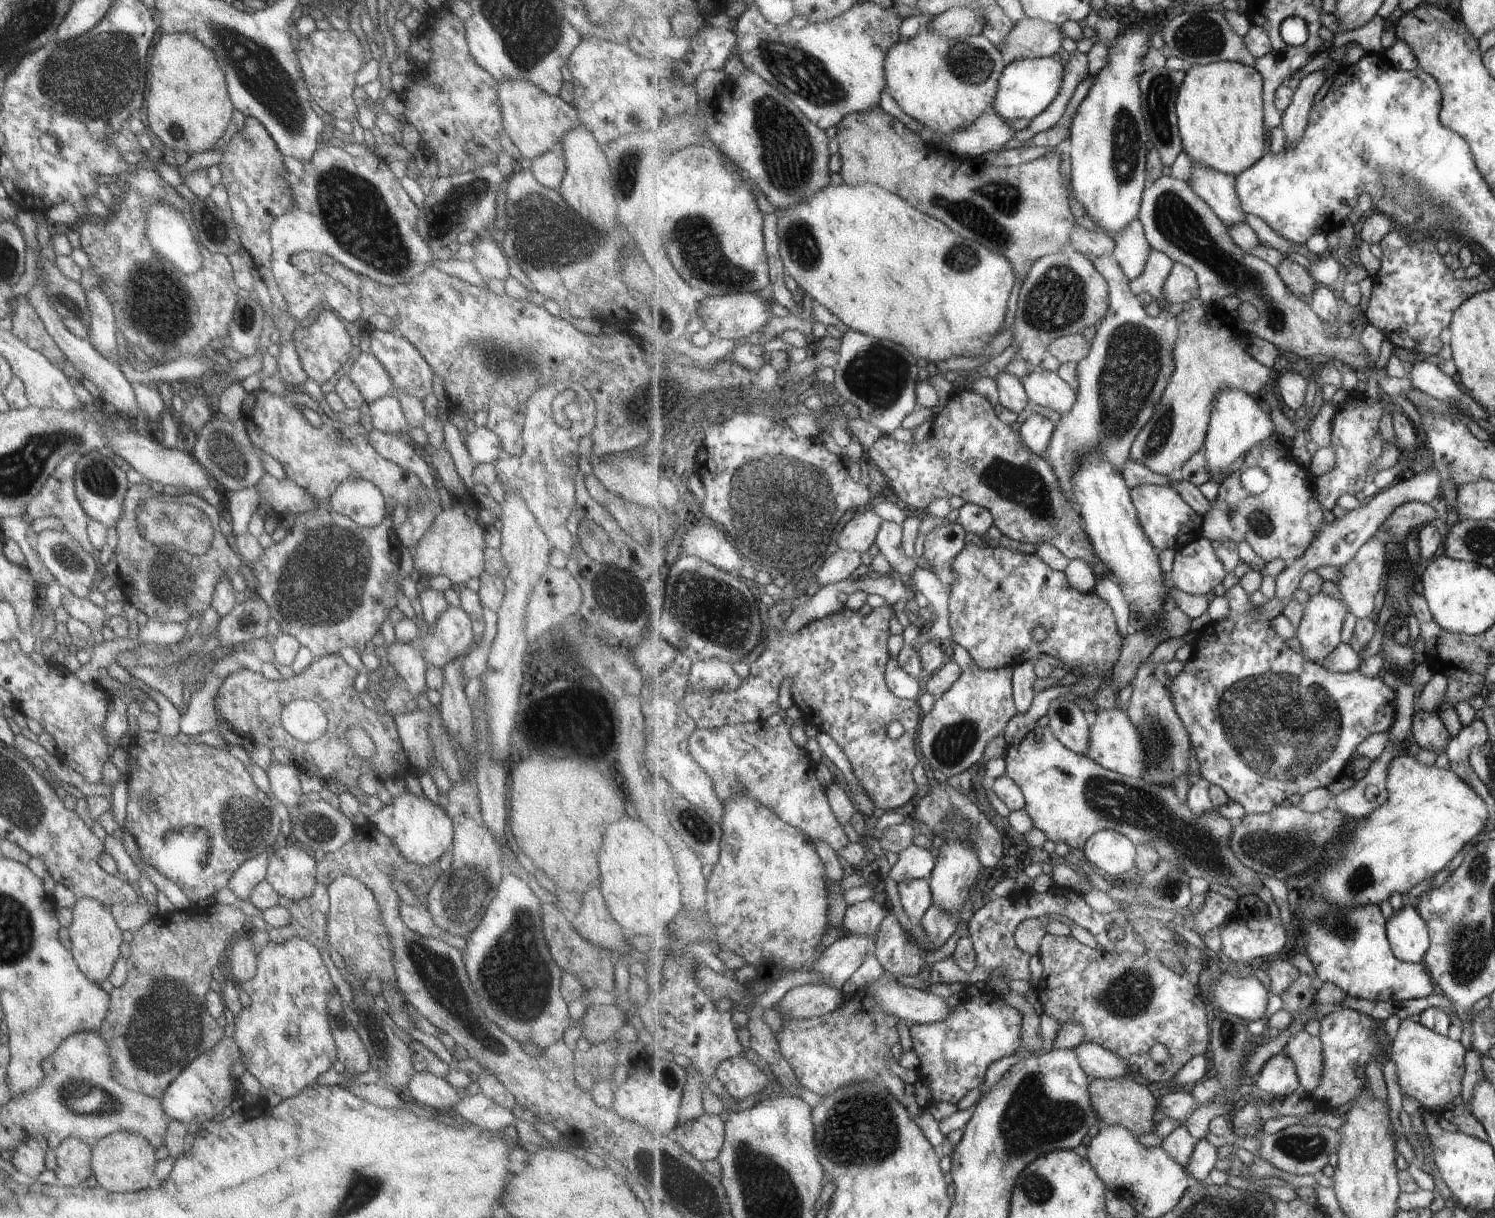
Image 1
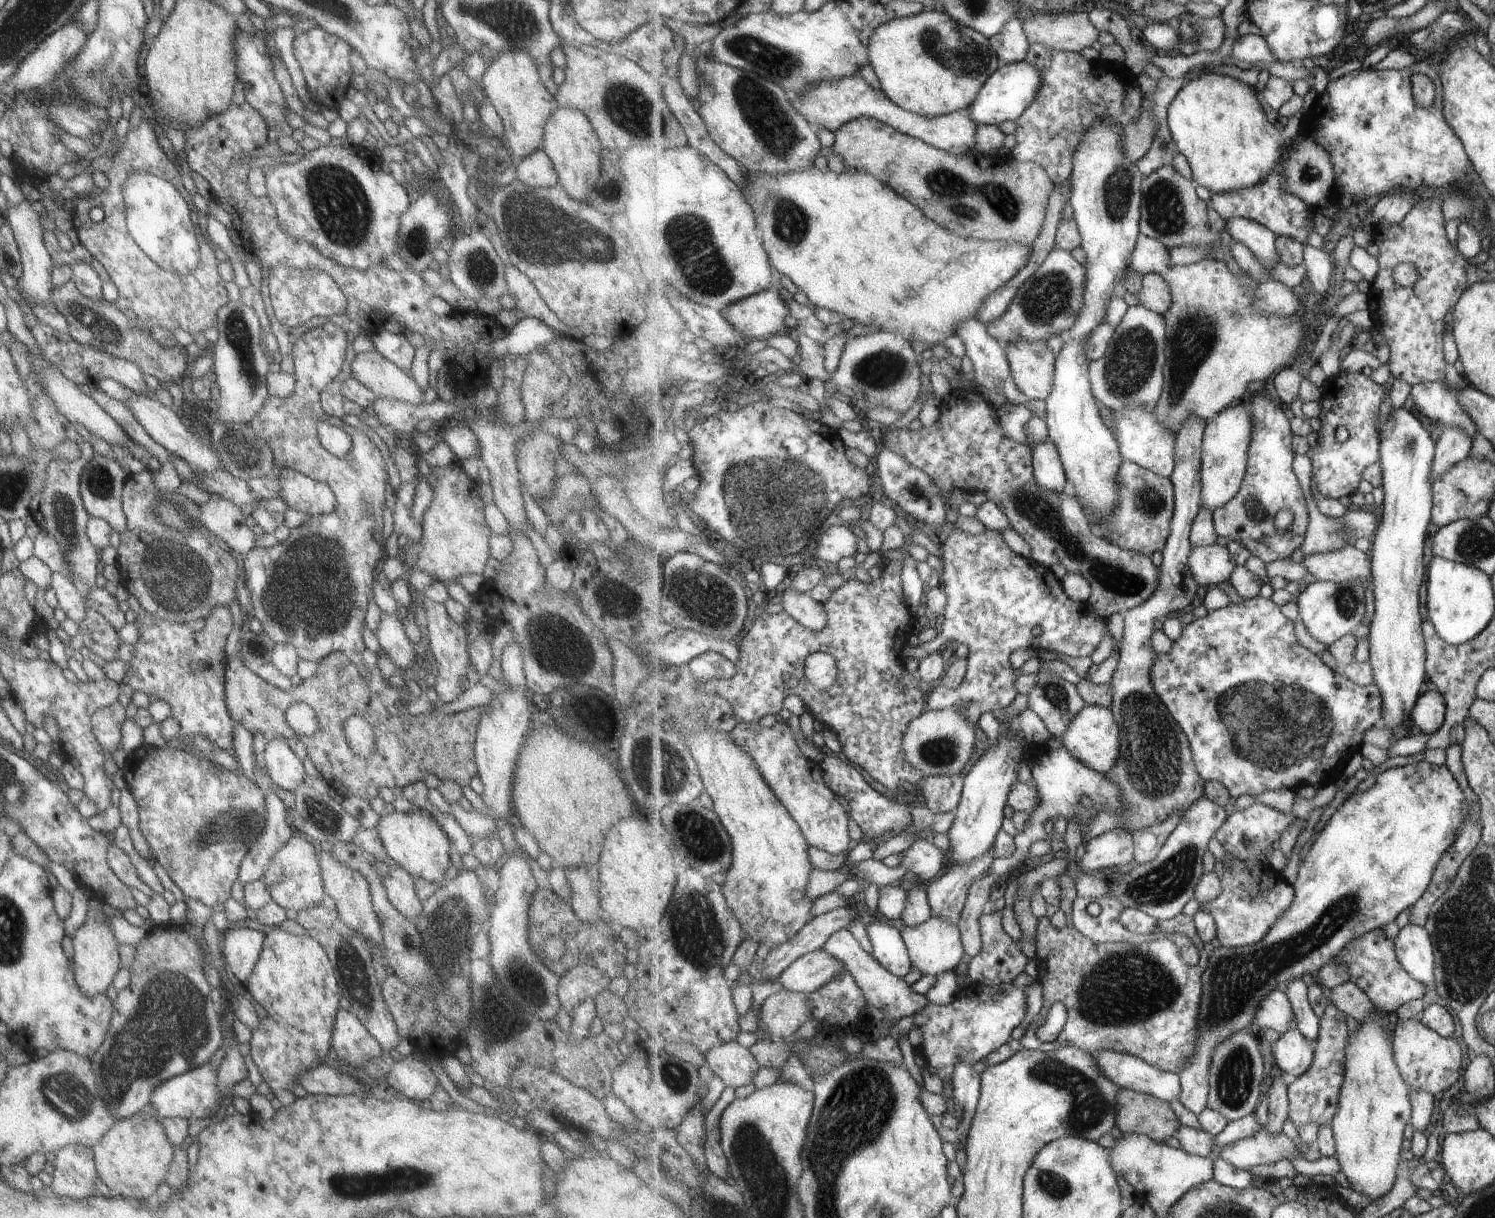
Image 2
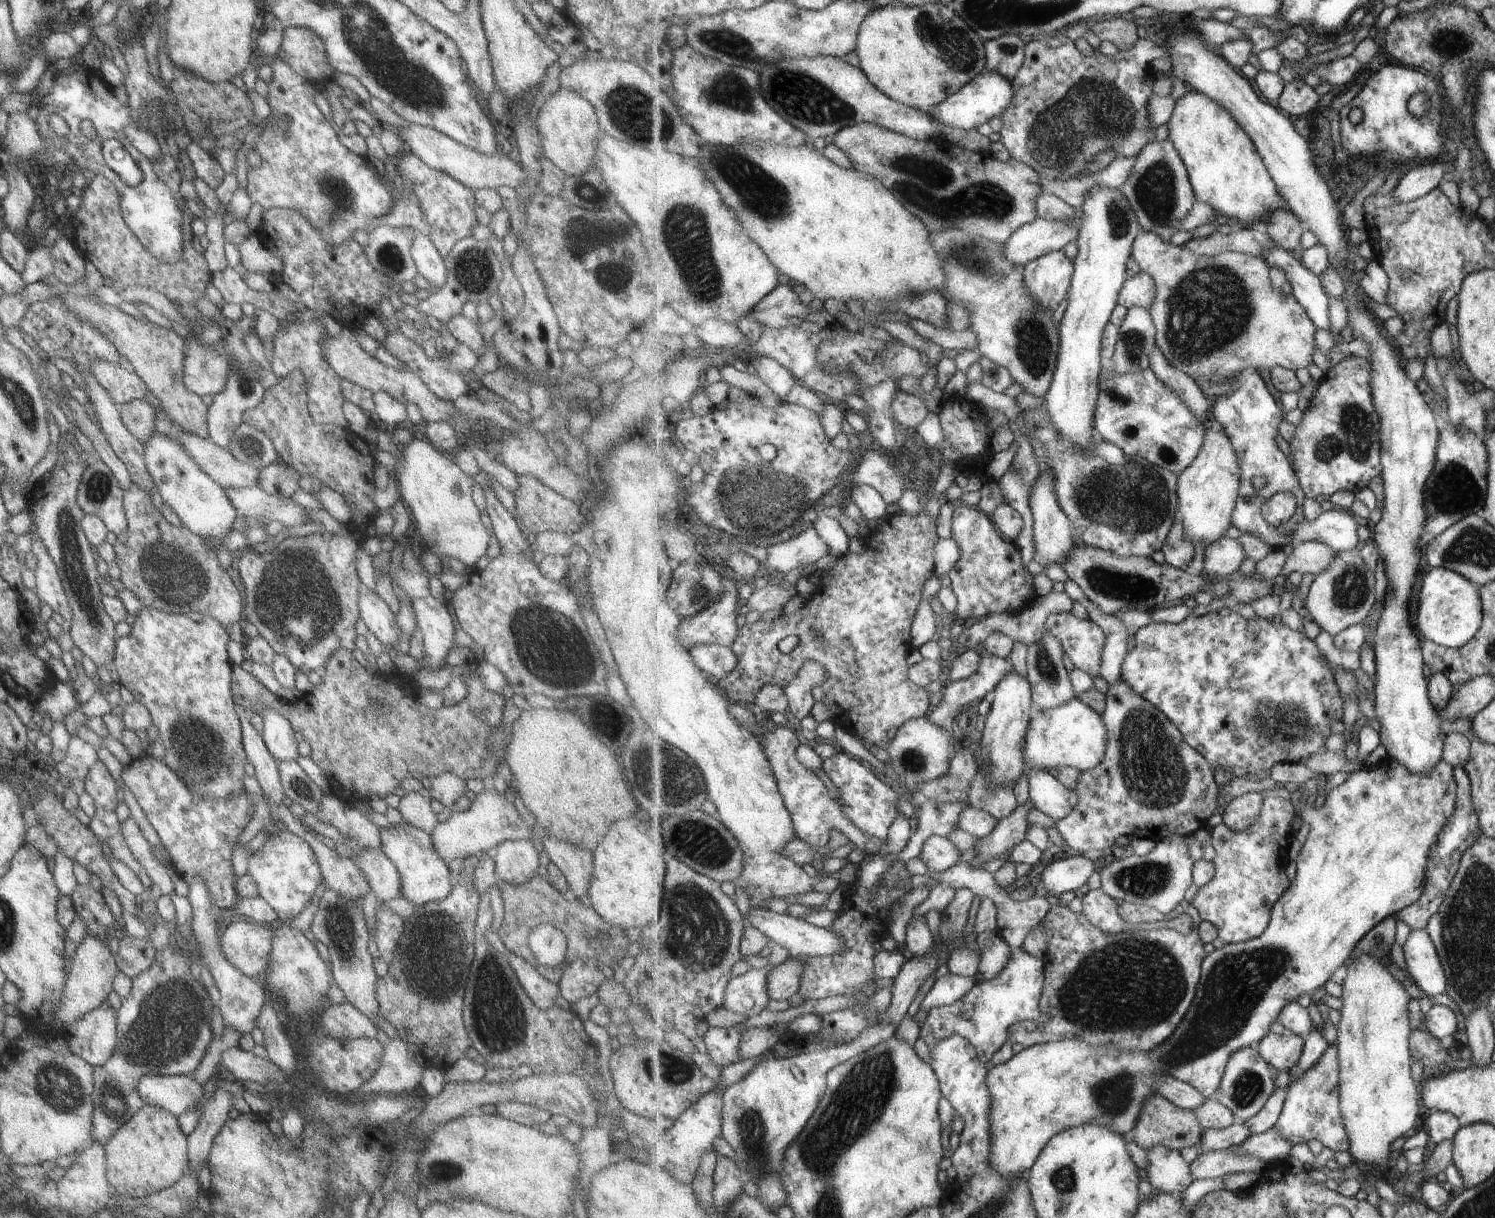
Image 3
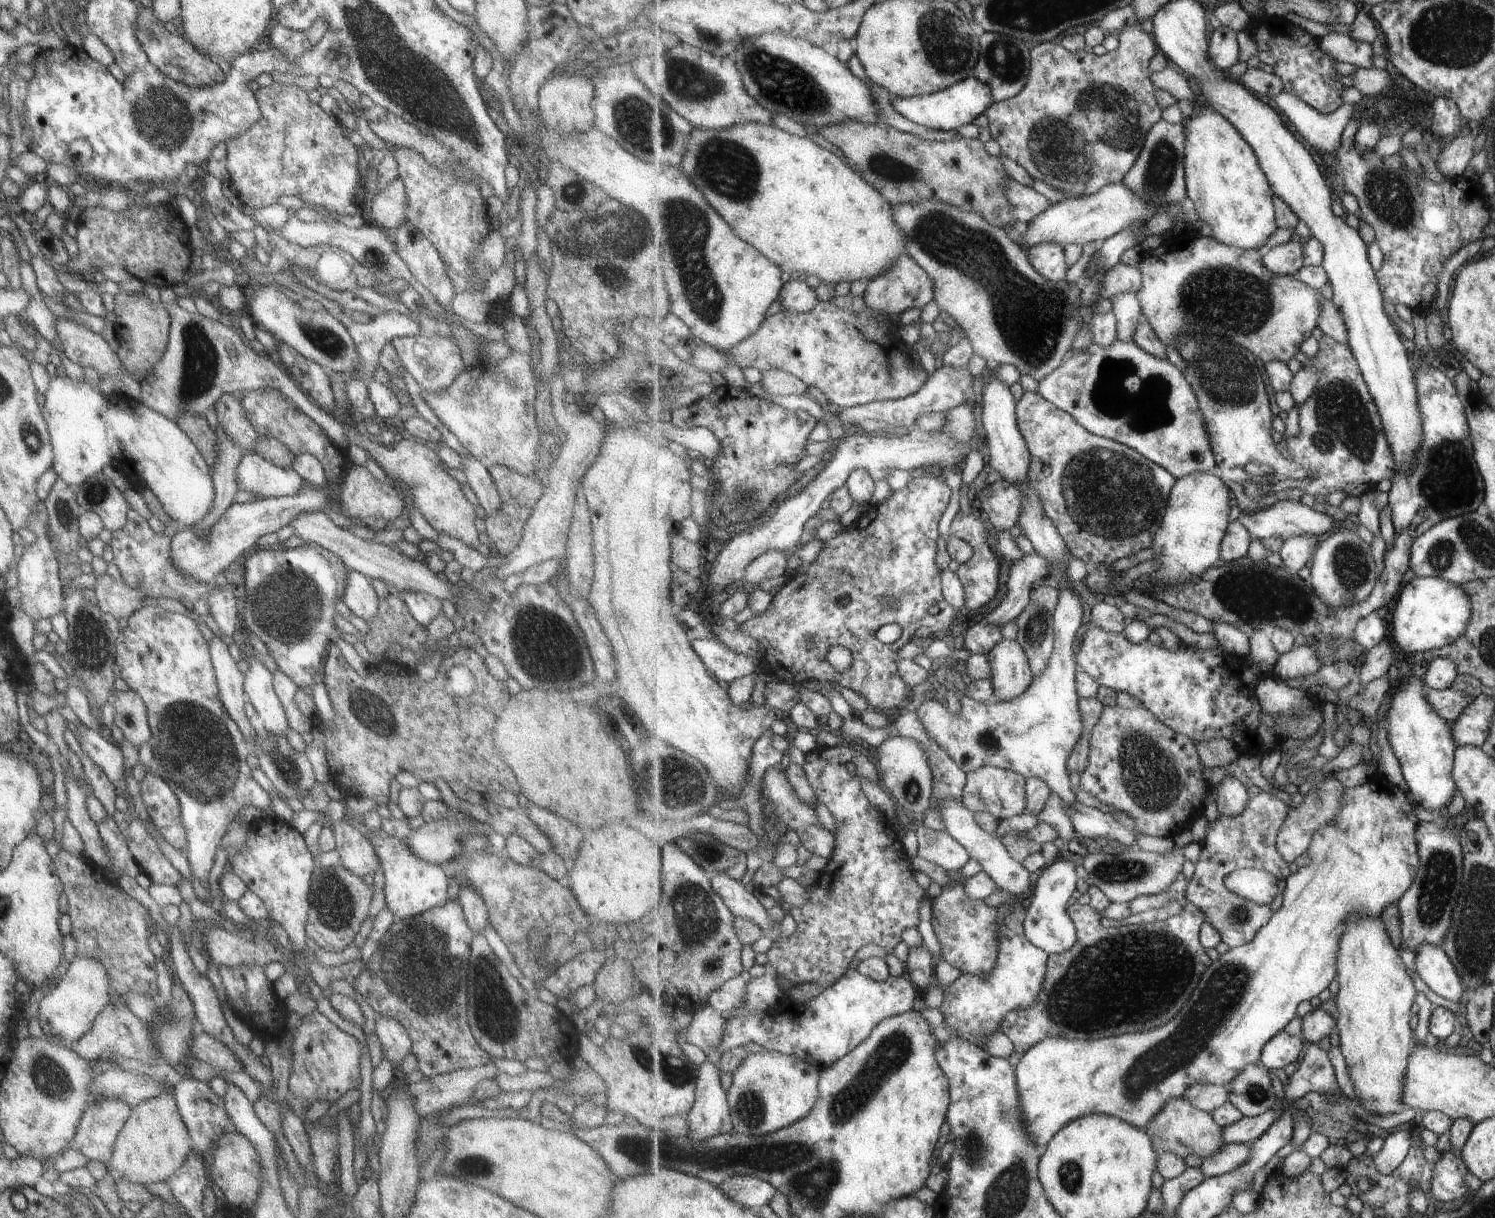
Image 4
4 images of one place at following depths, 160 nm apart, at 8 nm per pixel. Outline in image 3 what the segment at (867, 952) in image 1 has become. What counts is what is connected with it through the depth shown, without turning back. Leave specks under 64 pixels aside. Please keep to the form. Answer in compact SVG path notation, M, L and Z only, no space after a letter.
M789 956L778 964L769 975L768 987L773 1000L787 1000L797 995L804 984L806 968L801 959Z

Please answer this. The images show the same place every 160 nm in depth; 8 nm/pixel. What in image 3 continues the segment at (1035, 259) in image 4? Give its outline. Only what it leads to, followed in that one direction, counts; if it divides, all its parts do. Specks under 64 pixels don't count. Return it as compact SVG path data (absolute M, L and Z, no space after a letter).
M1053 251L1023 268L1025 282L1037 303L1053 311L1068 298L1074 273L1074 261L1061 251Z

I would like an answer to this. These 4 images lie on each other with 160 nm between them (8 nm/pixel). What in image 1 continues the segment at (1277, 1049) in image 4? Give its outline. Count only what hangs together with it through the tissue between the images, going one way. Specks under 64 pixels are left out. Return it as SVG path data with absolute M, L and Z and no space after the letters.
M1307 1030L1296 1034L1284 1048L1286 1057L1297 1065L1301 1088L1315 1094L1324 1074L1324 1044Z

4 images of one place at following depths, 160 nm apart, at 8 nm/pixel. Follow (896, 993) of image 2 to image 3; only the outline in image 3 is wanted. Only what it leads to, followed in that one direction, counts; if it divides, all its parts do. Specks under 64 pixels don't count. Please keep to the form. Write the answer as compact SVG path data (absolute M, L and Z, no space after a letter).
M753 907L749 910L747 925L757 927L765 936L768 936L772 943L777 943L785 948L791 957L830 957L841 955L846 948L844 940L837 931L830 927L819 927L806 922L804 919L798 919L791 916L789 912L778 914L769 909L758 909Z

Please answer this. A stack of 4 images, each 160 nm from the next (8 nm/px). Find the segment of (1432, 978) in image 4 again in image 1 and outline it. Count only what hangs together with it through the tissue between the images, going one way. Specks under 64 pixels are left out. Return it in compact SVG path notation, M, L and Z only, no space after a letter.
M1433 878L1424 880L1405 893L1402 909L1395 911L1391 918L1386 919L1392 951L1398 959L1408 963L1423 963L1430 949L1429 927L1413 902L1430 888L1432 880Z

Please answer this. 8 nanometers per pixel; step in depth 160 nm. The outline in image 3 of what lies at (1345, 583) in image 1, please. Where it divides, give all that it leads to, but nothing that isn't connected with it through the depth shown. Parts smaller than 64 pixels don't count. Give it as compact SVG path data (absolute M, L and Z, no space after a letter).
M1305 541L1296 544L1293 554L1287 559L1287 572L1299 572L1312 574L1317 578L1323 571L1329 568L1332 560L1336 557L1329 545L1319 541Z

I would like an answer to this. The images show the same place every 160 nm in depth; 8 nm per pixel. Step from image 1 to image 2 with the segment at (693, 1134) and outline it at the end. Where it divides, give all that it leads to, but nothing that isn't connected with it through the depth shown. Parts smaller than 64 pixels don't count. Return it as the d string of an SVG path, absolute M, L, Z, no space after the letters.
M726 1087L721 1093L720 1098L706 1114L706 1155L707 1164L711 1172L717 1176L725 1178L729 1168L729 1161L723 1147L721 1146L721 1127L720 1120L723 1111L737 1098L735 1087Z

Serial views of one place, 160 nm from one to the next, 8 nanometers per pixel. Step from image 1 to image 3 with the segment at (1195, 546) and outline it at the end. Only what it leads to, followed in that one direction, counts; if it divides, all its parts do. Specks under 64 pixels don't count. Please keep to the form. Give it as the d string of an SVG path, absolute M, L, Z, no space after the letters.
M1221 537L1205 549L1202 574L1211 580L1223 580L1237 572L1246 558L1239 539Z

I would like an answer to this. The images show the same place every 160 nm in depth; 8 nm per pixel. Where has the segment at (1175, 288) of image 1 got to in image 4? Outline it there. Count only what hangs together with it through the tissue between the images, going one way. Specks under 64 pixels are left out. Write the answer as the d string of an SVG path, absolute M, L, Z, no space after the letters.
M1118 263L1107 271L1102 282L1102 297L1113 300L1123 293L1137 295L1144 278L1141 269Z

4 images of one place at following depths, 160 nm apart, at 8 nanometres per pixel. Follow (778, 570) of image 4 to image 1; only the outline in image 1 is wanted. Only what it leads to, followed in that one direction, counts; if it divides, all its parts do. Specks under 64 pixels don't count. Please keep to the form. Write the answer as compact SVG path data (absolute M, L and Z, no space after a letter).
M870 506L863 508L842 528L837 546L859 553L868 551L876 544L876 536L885 521Z

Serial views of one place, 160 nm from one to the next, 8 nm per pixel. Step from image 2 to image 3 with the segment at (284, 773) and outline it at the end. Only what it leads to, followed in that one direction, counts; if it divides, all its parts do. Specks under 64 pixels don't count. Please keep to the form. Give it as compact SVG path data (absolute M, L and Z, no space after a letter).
M269 709L262 710L259 715L262 718L260 735L267 752L275 761L295 761L298 756L297 743L287 720Z

